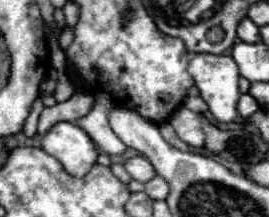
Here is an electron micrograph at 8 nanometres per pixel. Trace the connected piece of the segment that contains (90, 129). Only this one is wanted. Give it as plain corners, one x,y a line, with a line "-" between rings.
103,91
99,95
95,95
95,105
93,109
77,121
77,125
107,153
107,155
121,155
127,147
125,143
111,131
109,121
107,121
107,113
113,107
113,97

